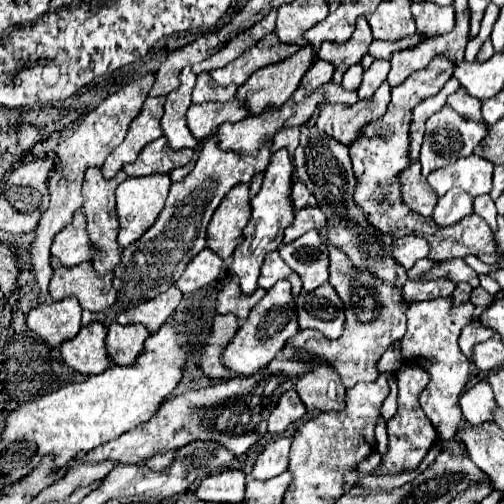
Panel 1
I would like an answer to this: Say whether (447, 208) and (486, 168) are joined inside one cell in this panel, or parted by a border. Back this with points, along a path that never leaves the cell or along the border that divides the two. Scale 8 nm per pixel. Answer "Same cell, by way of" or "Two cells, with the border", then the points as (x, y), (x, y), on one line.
Two cells, with the border (439, 198), (444, 198), (444, 195), (447, 195), (448, 191), (451, 191), (454, 187), (463, 189), (474, 198)

